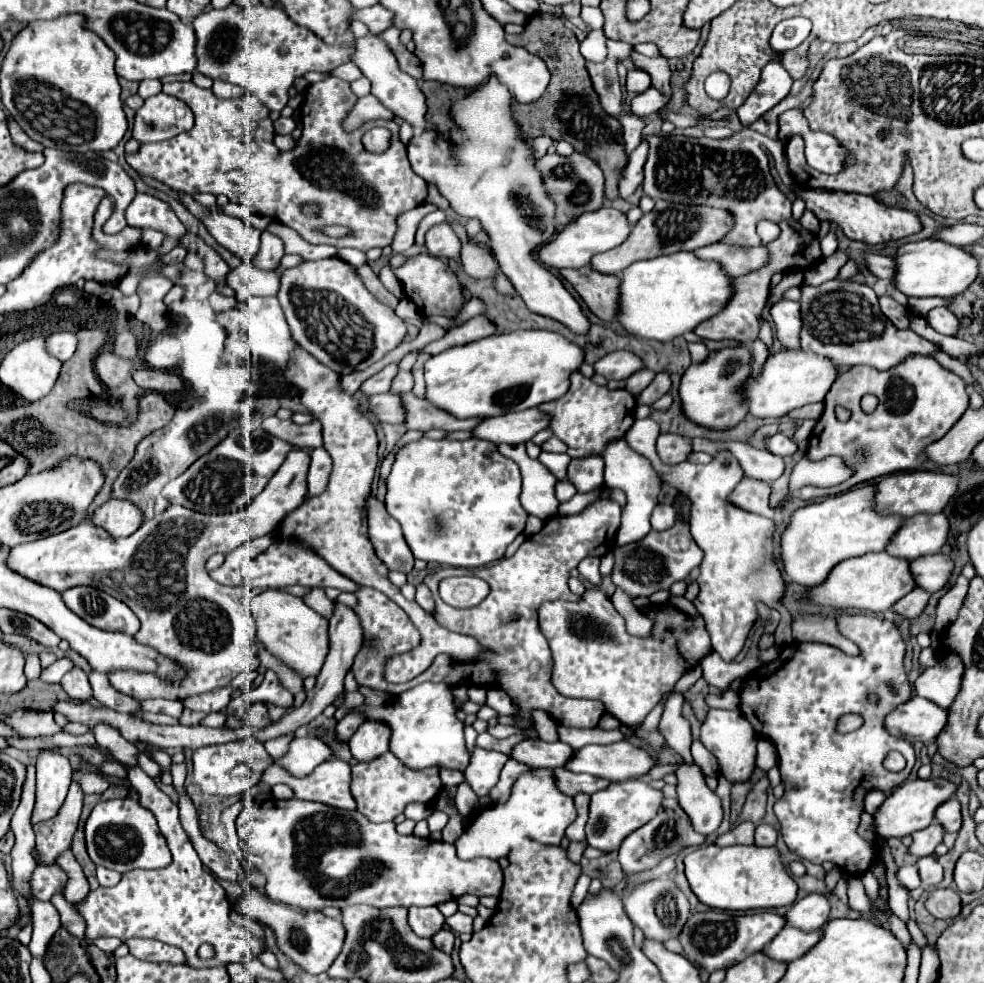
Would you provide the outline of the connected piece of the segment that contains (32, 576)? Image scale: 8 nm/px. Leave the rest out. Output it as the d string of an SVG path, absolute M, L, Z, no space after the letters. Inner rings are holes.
M293 448L287 454L281 468L273 474L265 490L259 496L255 496L245 510L239 510L233 514L207 516L207 514L199 514L193 510L185 510L183 506L171 504L163 514L151 520L145 520L141 528L127 538L113 538L103 528L97 528L87 520L87 522L81 522L81 526L73 526L61 534L53 534L49 538L15 546L9 552L9 558L5 562L13 572L33 582L41 582L41 586L49 586L57 592L63 592L73 586L93 586L115 596L117 600L125 602L141 622L141 630L133 638L137 638L137 642L145 646L153 646L153 650L157 650L159 654L167 658L173 658L177 666L185 666L185 670L189 670L189 674L185 674L185 682L177 682L177 686L169 686L169 682L161 682L157 674L137 674L137 670L115 670L107 674L115 690L135 700L151 700L151 698L183 700L195 694L203 694L203 692L227 686L245 668L257 668L259 664L255 648L253 648L255 622L251 616L241 616L241 598L245 590L241 586L221 586L215 580L211 580L205 570L205 560L209 560L209 556L213 554L229 554L237 546L245 544L247 540L273 532L279 526L281 518L303 502L307 494L309 460L311 460L309 452ZM179 556L181 556L181 566L185 568L185 578L183 578L185 590L177 594Z

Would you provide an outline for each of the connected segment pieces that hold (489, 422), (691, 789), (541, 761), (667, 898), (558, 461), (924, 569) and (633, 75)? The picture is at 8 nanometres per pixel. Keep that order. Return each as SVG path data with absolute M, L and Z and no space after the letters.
M529 408L523 412L509 412L497 418L483 418L479 426L471 432L473 438L489 440L493 444L521 444L529 442L533 434L547 428L549 418L541 414L537 408Z
M683 760L677 764L675 776L679 804L691 818L695 830L703 836L713 834L723 820L723 808L719 796L707 788L701 766Z
M523 740L511 750L511 758L529 766L529 768L551 768L563 766L573 754L573 748L559 742L543 742L543 740Z
M657 878L657 880L637 884L625 894L623 908L631 918L631 922L643 930L645 938L653 938L659 942L667 938L677 938L683 924L689 918L689 902L671 878Z
M543 452L539 456L539 462L549 468L557 480L565 480L567 478L567 466L569 466L569 456L567 454L551 454L551 452Z
M933 554L933 556L923 556L913 562L909 562L911 574L915 578L915 584L923 590L929 590L931 594L941 590L953 570L953 562L945 554Z
M629 70L629 72L627 72L625 88L629 90L629 92L641 94L641 92L645 92L649 86L651 86L651 78L649 78L647 72L643 72L643 70Z

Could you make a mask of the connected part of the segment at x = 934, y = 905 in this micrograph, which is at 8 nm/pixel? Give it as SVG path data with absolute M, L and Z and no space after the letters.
M935 888L935 890L929 892L925 908L935 918L951 920L951 918L959 916L961 900L959 900L957 892L953 892L951 888Z

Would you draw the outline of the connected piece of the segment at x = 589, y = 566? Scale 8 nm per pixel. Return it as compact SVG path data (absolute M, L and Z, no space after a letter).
M589 556L583 559L577 567L579 573L593 586L599 586L601 584L601 575L599 572L600 562L600 557Z

